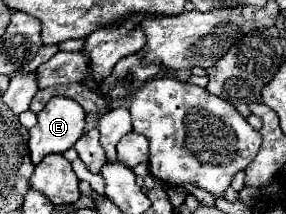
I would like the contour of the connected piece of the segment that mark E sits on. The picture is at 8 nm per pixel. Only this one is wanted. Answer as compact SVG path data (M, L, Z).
M54 96L42 112L38 124L30 130L30 156L40 164L46 154L64 154L82 136L86 112L82 106L66 96Z

